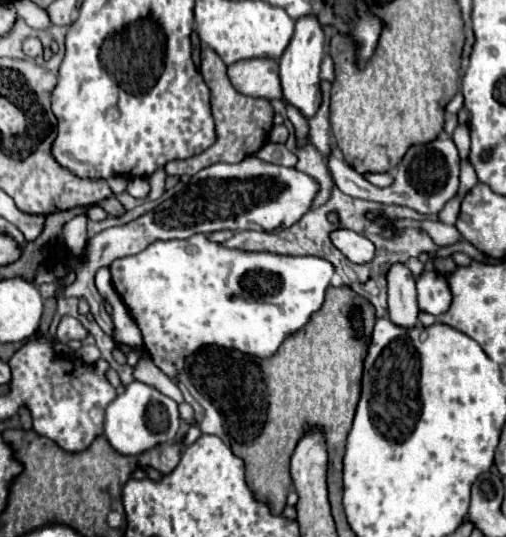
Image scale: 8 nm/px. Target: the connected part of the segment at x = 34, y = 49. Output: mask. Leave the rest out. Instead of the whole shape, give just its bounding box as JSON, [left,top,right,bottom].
[23,37,43,59]

